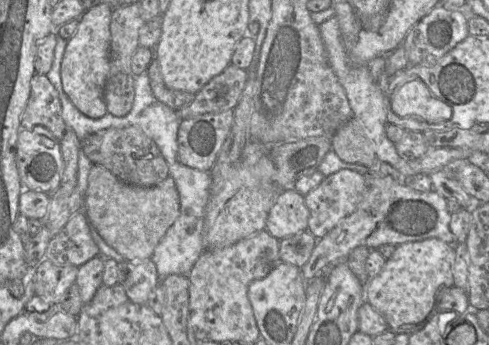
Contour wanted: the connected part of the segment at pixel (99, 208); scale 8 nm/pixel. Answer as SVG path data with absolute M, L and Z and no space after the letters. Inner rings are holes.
M93 164L82 211L90 229L96 229L109 246L128 261L141 261L151 259L166 231L177 219L179 194L171 176L153 187L140 187L124 183L104 166Z

